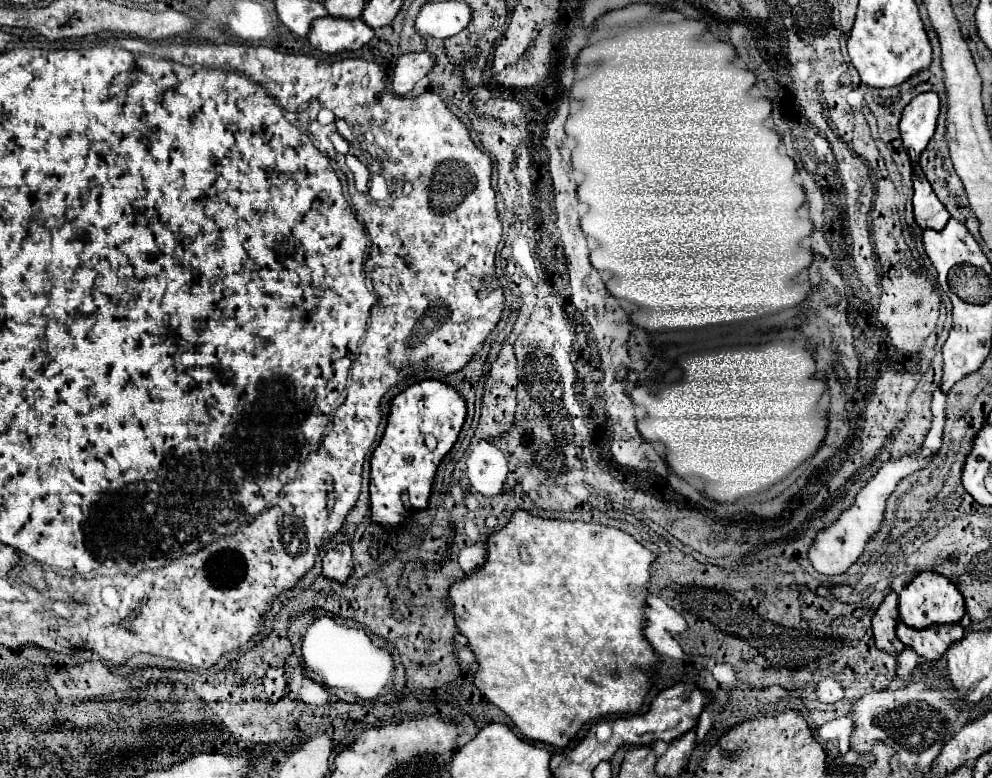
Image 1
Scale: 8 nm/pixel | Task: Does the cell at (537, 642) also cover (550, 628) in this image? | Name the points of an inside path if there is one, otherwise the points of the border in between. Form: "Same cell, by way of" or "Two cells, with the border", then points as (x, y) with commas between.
Same cell, by way of (540, 632)

